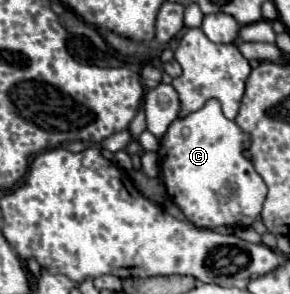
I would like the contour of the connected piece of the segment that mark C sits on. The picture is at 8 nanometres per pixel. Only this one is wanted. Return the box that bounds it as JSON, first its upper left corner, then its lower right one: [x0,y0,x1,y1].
[159,99,267,227]

